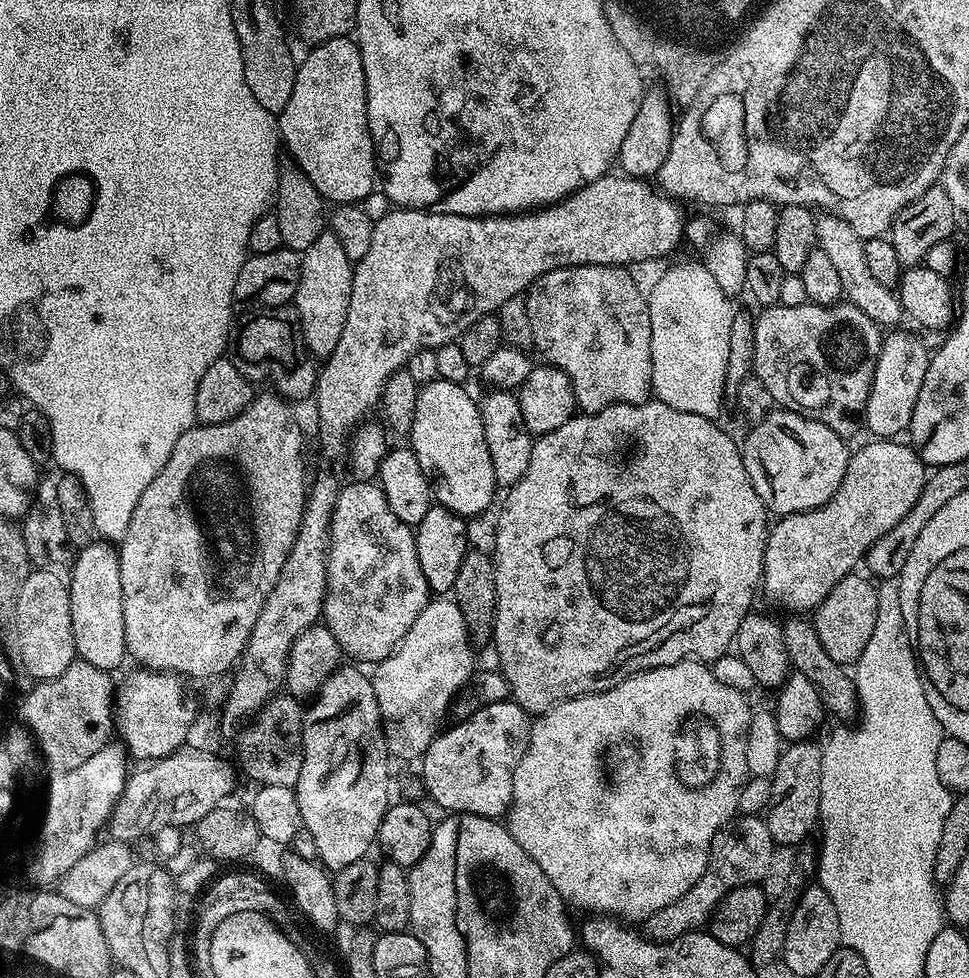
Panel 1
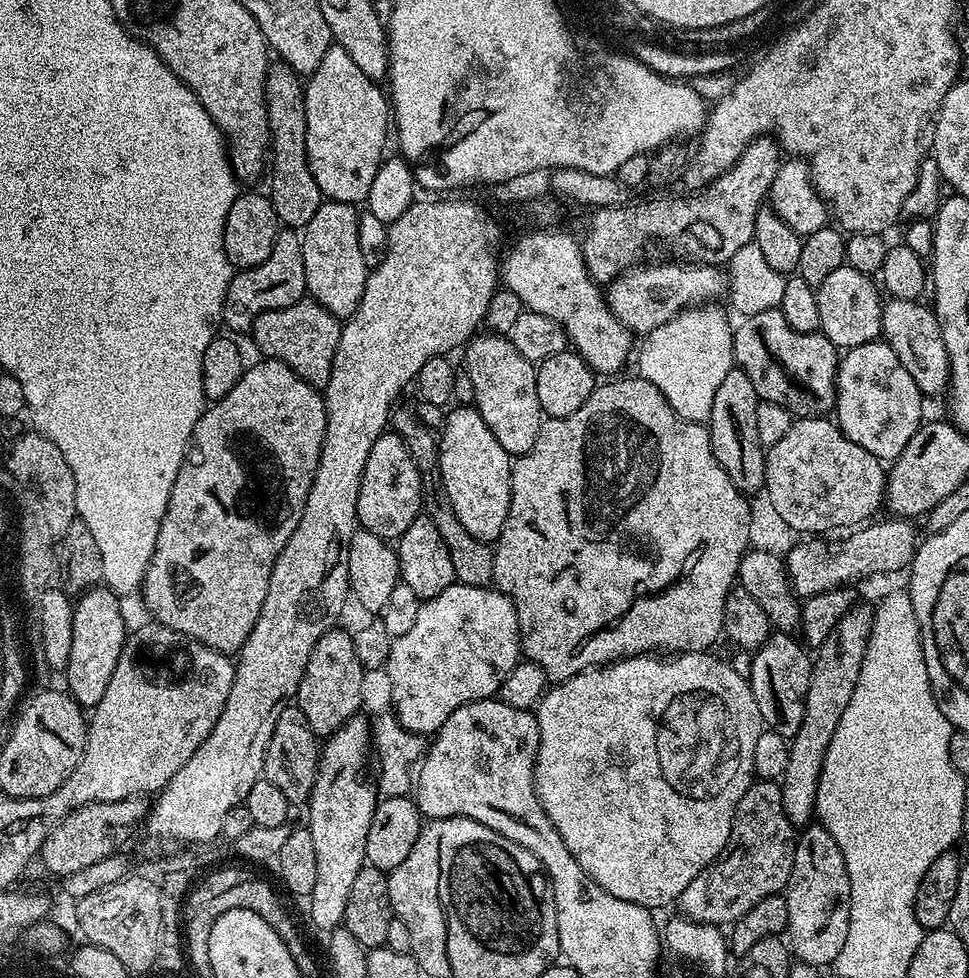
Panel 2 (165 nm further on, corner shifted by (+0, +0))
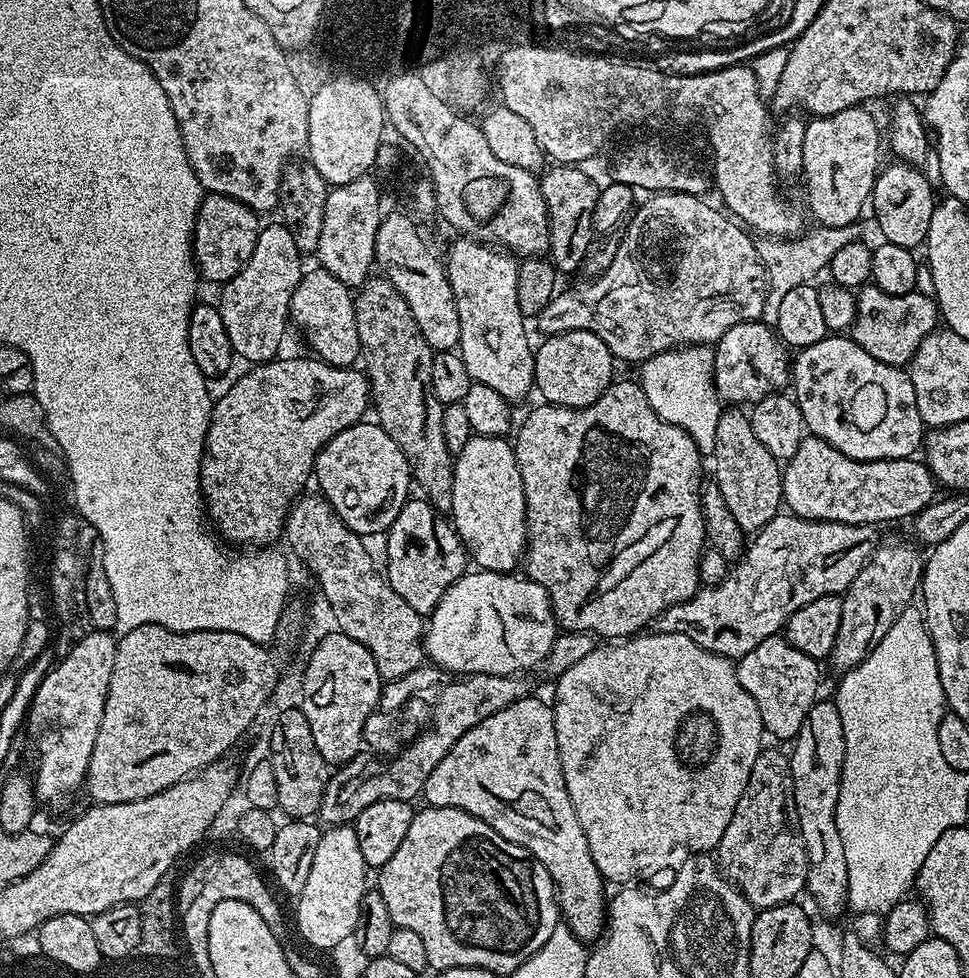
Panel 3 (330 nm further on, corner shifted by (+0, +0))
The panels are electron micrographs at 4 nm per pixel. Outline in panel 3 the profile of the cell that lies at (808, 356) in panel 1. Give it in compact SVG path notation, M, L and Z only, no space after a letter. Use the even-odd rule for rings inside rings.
M740 320L739 323L729 323L726 328L720 341L714 344L716 395L725 405L748 406L769 395L770 390L789 387L790 352L769 325L760 320Z

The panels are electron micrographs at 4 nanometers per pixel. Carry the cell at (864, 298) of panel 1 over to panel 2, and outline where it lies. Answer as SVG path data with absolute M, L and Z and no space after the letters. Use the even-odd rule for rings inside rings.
M889 299L882 310L882 326L880 327L883 339L898 354L898 362L906 366L910 378L918 386L918 390L925 397L936 396L945 391L948 386L948 355L946 346L942 342L940 324L936 321L935 311L928 308L920 300L893 300Z

